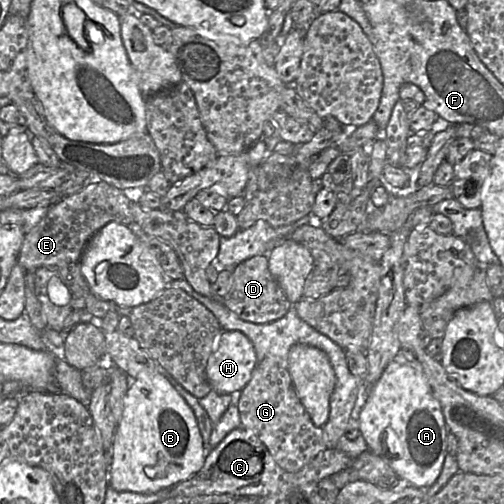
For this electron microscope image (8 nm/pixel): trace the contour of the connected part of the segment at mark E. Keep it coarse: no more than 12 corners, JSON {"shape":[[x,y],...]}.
{"shape":[[100,181],[49,206],[25,235],[25,272],[79,262],[109,222],[134,221]]}

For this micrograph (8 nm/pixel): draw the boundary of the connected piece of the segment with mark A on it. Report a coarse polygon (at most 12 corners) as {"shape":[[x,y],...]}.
{"shape":[[389,363],[358,418],[369,451],[427,489],[447,453],[440,402]]}

